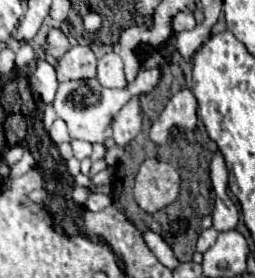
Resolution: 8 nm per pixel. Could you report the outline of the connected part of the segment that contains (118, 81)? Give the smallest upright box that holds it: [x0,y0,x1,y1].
[96,53,126,89]

